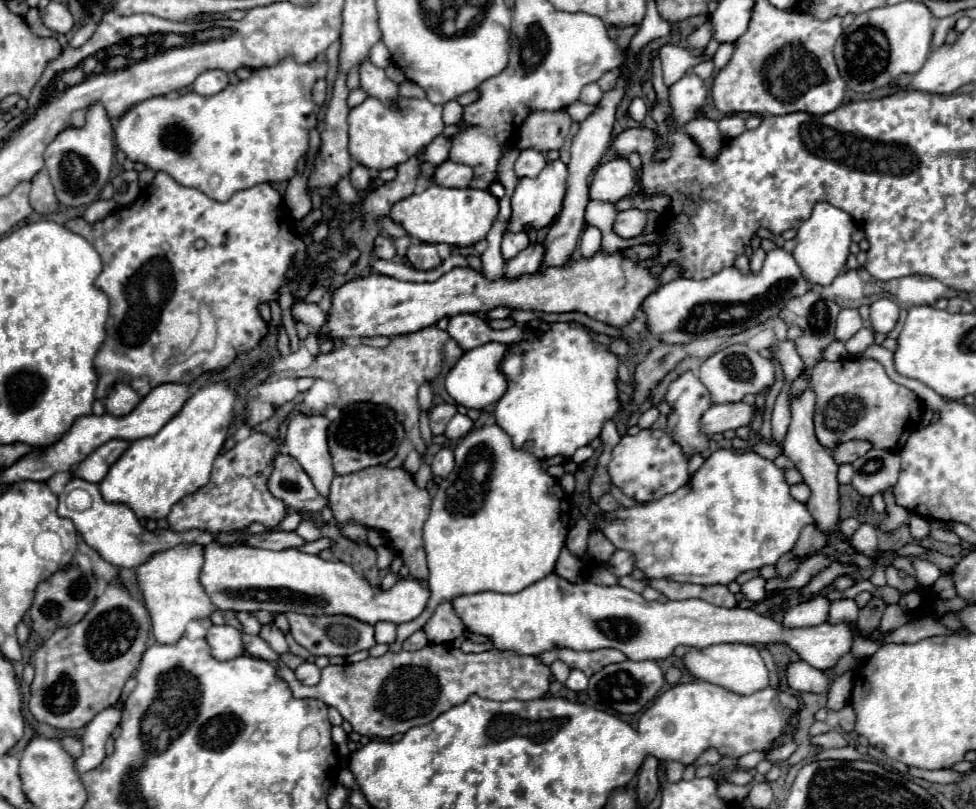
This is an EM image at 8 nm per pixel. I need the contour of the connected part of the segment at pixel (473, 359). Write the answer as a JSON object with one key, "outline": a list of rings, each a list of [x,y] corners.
{"outline":[[[486,343],[476,349],[470,349],[462,355],[462,359],[452,367],[452,371],[446,377],[446,391],[448,395],[468,409],[484,409],[500,399],[506,391],[504,375],[500,375],[500,359],[504,359],[506,347],[502,343]]]}

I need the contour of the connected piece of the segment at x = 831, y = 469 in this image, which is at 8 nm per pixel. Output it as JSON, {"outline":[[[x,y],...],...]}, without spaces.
{"outline":[[[812,389],[802,391],[800,395],[790,399],[790,413],[792,413],[792,421],[788,427],[788,433],[782,441],[782,453],[786,457],[790,457],[790,461],[794,463],[794,467],[802,473],[804,483],[812,489],[812,497],[808,499],[806,507],[810,511],[810,515],[816,519],[816,525],[820,531],[838,531],[838,523],[840,523],[840,499],[838,499],[838,481],[836,481],[836,473],[838,473],[838,465],[834,461],[834,457],[830,455],[832,451],[822,447],[818,443],[818,439],[814,437],[814,405],[816,405],[816,393]]]}

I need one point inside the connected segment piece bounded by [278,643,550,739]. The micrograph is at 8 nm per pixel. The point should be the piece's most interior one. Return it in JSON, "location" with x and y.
{"location":[381,696]}

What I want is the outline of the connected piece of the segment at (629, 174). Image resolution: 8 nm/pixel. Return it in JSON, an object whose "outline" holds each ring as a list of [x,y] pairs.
{"outline":[[[616,157],[596,169],[590,185],[590,199],[618,203],[634,189],[636,183],[640,183],[640,177],[642,171],[634,169],[628,157]]]}

